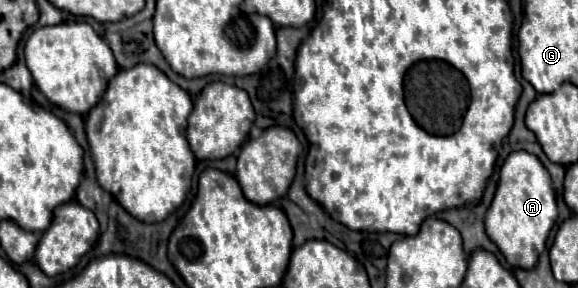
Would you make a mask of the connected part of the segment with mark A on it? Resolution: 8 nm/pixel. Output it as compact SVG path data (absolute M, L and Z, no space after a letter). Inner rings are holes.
M527 152L509 154L499 172L499 186L493 204L485 216L485 232L497 244L507 264L513 268L531 270L537 264L539 254L545 250L545 242L555 220L557 204L549 172L533 154Z

